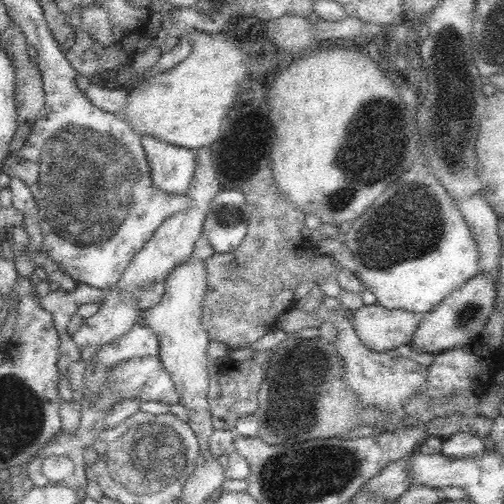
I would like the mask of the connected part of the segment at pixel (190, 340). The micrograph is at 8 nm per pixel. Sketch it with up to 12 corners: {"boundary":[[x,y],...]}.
{"boundary":[[206,265],[173,268],[140,320],[204,459],[215,428],[207,393],[211,341],[201,322]]}

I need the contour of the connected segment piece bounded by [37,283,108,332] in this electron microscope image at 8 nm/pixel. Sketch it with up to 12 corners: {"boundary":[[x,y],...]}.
{"boundary":[[77,283],[37,300],[52,314],[56,331],[81,305],[102,303],[107,290]]}

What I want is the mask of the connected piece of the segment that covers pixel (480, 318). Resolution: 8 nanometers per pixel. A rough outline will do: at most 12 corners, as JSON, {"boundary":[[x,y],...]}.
{"boundary":[[478,273],[420,316],[409,346],[446,352],[478,340],[496,281]]}

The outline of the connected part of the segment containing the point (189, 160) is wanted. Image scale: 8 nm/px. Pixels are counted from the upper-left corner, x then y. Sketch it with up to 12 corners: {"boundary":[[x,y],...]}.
{"boundary":[[141,141],[156,188],[186,193],[198,152]]}

